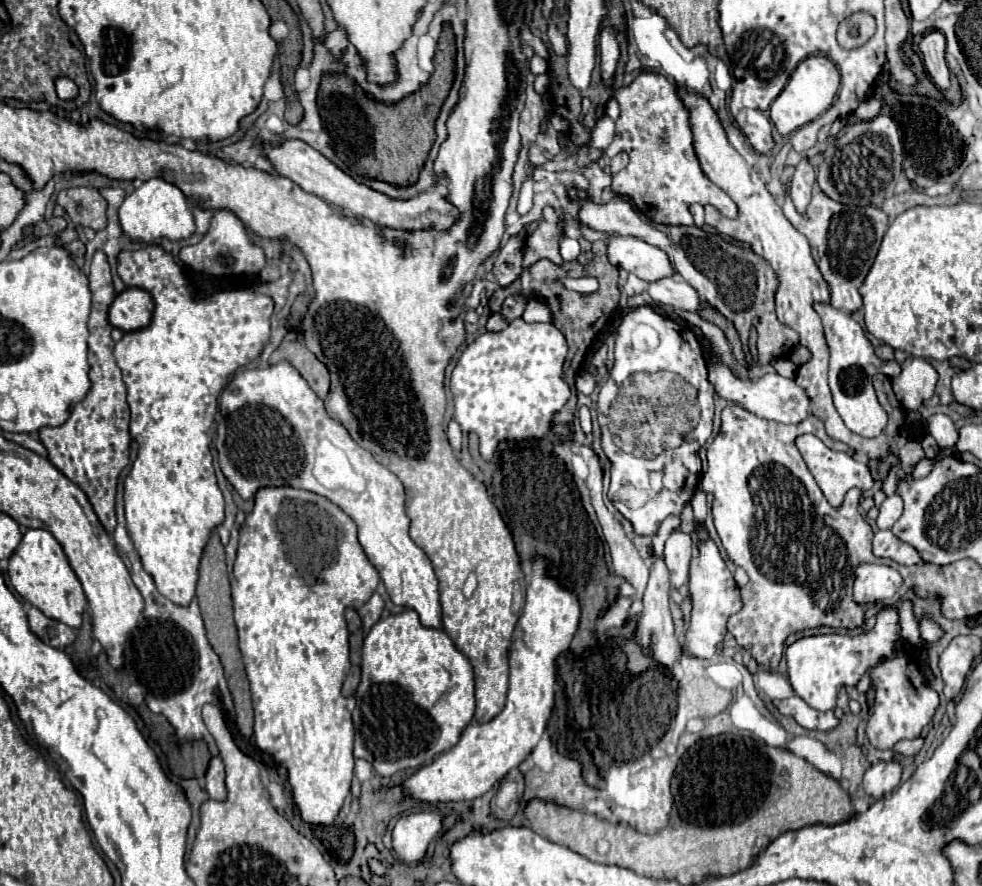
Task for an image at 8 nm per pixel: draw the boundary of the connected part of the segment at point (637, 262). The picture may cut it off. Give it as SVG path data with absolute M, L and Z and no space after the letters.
M611 236L607 242L607 258L613 266L639 276L645 282L673 274L673 266L663 250L633 236Z

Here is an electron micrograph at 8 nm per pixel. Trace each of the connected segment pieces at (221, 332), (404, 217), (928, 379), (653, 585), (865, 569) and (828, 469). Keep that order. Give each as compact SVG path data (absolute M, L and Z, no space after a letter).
M147 246L137 252L121 252L117 268L125 286L143 288L155 300L151 324L129 334L133 340L125 340L123 336L115 344L115 360L123 372L123 382L127 384L127 402L131 406L129 430L139 444L137 460L133 462L133 468L124 482L127 532L141 558L143 570L151 574L157 590L173 604L189 606L195 596L203 548L213 530L225 520L225 500L217 486L213 456L209 452L211 424L217 414L217 398L231 374L259 358L271 340L269 318L247 320L247 300L255 298L261 310L263 298L271 298L255 292L259 285L224 290L207 298L198 298L189 288L183 270L175 264L171 254L159 246Z
M287 140L285 144L271 148L267 146L267 158L271 164L275 164L275 170L281 176L287 176L295 184L299 184L303 190L325 198L329 204L339 206L351 216L357 216L361 220L367 220L375 226L387 226L395 230L449 230L459 220L459 210L447 200L447 188L437 186L423 194L419 194L413 200L391 200L381 192L375 192L367 188L365 184L359 184L351 176L347 176L343 170L339 170L335 164L331 164L321 152L313 150L309 144L301 140Z
M907 358L901 368L901 374L893 380L895 396L907 410L917 410L923 400L933 396L937 372L921 358Z
M655 560L651 564L651 578L647 584L647 590L643 594L643 614L639 618L637 624L637 636L641 642L641 648L661 666L665 666L669 672L673 670L673 664L679 660L681 656L681 648L677 642L677 636L673 632L673 620L671 620L671 612L669 612L669 572L663 560Z
M861 563L855 568L853 600L857 604L873 604L891 598L902 585L899 572L889 566Z
M805 434L803 438L797 438L797 448L799 448L799 452L801 452L801 456L803 456L803 460L805 460L809 472L811 472L813 478L817 480L819 488L823 490L823 494L827 496L827 500L829 500L831 506L839 506L839 504L843 502L847 490L853 488L853 486L857 486L857 488L861 488L861 490L869 490L869 488L873 486L873 478L871 478L871 474L869 474L867 464L855 460L855 458L849 456L847 452L837 452L837 450L827 448L817 436Z

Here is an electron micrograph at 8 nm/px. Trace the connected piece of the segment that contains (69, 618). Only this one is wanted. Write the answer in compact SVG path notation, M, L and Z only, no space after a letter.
M27 530L21 544L9 558L9 580L13 588L35 608L39 608L47 618L59 620L73 630L79 630L83 612L87 610L87 598L83 594L81 582L75 576L61 544L47 530Z

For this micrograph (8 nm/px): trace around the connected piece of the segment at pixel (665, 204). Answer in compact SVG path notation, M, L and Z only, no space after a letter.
M641 72L631 86L617 88L613 98L619 102L621 116L617 120L615 138L605 154L629 154L629 164L613 174L613 192L629 196L633 204L657 224L681 224L691 226L691 204L711 204L723 216L737 218L735 202L707 176L703 174L697 154L693 150L693 132L689 122L689 110L685 108L677 86L663 74Z

